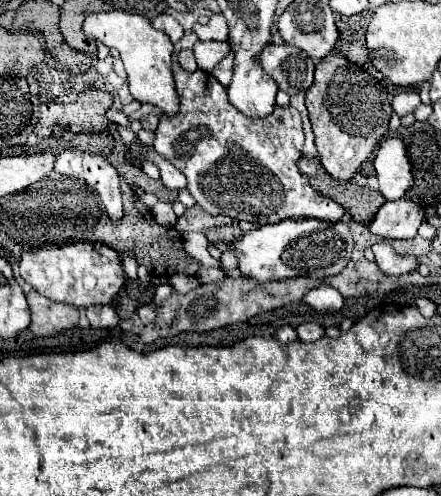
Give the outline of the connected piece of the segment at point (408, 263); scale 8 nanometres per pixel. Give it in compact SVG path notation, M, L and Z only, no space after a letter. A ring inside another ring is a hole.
M379 242L373 244L373 254L375 254L375 264L379 266L381 272L387 274L407 274L415 268L415 258L413 256L399 256L391 244Z

